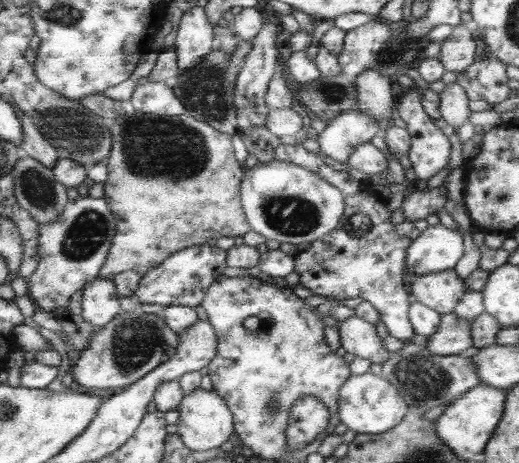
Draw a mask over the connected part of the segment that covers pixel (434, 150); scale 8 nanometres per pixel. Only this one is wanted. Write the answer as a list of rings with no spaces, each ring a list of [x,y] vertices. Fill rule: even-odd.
[[[415,86],[411,89],[408,88],[403,90],[399,101],[395,103],[398,118],[406,123],[408,135],[411,136],[410,148],[407,154],[412,170],[416,175],[415,179],[426,181],[447,165],[446,163],[449,159],[451,146],[447,137],[442,134],[441,130],[434,125],[432,119],[429,118],[422,109],[422,106],[420,105],[420,89],[418,87]]]

